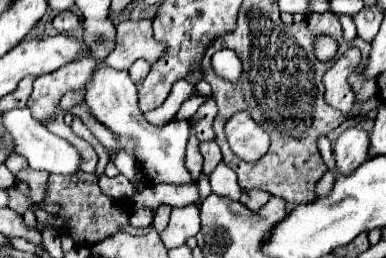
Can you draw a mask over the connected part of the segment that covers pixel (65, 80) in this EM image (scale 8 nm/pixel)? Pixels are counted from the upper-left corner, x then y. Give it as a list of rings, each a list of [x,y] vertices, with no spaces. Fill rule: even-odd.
[[[81,57],[79,61],[67,63],[67,65],[63,65],[61,69],[57,69],[57,71],[53,71],[53,73],[49,73],[49,75],[41,75],[41,77],[37,77],[37,81],[35,81],[35,85],[33,85],[33,93],[31,93],[29,101],[27,101],[29,111],[33,113],[33,117],[35,117],[41,125],[44,125],[48,131],[51,131],[51,133],[65,139],[77,149],[82,157],[80,169],[83,172],[95,171],[98,163],[97,154],[89,143],[77,137],[73,133],[72,129],[65,124],[65,113],[59,107],[59,101],[61,101],[61,97],[63,97],[67,91],[73,91],[73,89],[81,89],[81,87],[85,87],[85,81],[89,81],[91,71],[93,71],[95,67],[97,67],[97,63],[95,63],[91,57]]]

